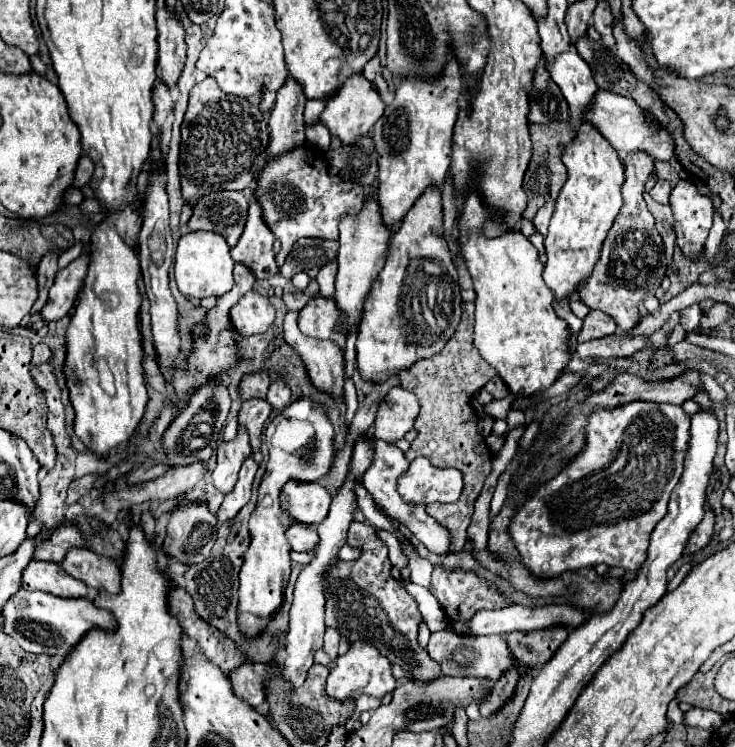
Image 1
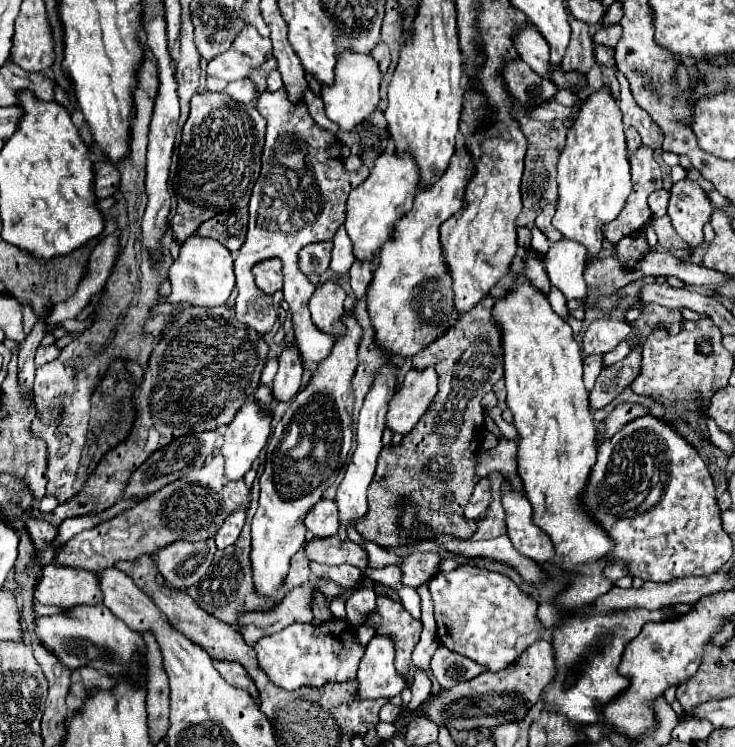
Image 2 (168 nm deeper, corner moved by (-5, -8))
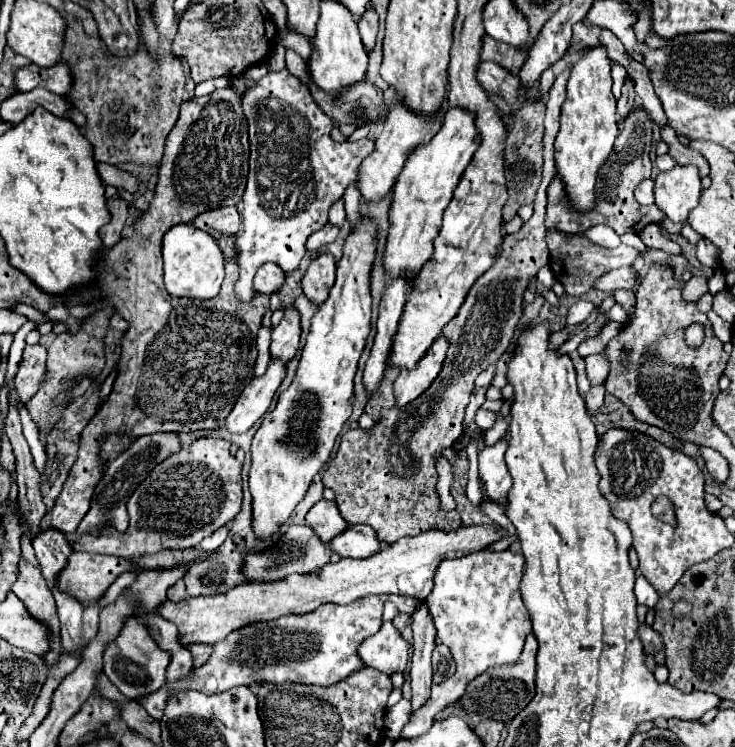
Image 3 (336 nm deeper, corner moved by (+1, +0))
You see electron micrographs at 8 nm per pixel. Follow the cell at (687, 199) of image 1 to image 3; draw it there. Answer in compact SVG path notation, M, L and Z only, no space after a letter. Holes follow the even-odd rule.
M676 165L674 169L658 173L656 177L656 205L674 223L684 223L688 219L688 213L694 209L694 205L698 207L700 193L702 185L694 165Z

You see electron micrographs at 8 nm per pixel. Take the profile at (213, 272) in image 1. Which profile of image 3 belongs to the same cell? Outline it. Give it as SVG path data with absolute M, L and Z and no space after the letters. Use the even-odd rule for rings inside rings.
M174 225L162 241L164 257L164 285L172 297L192 297L192 299L212 299L218 295L224 279L224 253L218 249L216 239L196 229L194 225Z

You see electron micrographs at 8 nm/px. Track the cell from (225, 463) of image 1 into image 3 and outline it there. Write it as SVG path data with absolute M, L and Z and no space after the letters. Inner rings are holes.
M270 361L268 371L262 377L250 381L250 385L242 391L236 405L226 417L226 429L232 435L246 433L268 411L284 375L286 367L282 365L282 361Z

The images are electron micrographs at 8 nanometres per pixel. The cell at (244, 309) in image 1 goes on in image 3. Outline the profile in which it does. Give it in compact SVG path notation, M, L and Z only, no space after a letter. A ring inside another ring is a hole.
M286 69L278 73L268 73L262 81L256 83L254 89L246 91L244 97L244 113L250 127L250 173L248 173L248 185L244 191L240 215L244 219L244 227L240 237L236 237L236 263L240 267L240 279L234 285L236 299L242 303L250 303L256 295L256 289L252 285L256 269L269 261L279 264L282 270L288 274L296 271L306 249L306 239L322 229L328 223L328 211L332 203L340 201L344 197L344 191L354 181L354 173L358 171L358 165L364 157L368 157L374 149L372 139L360 139L354 143L336 143L330 137L332 131L332 119L314 105L310 91L290 75Z

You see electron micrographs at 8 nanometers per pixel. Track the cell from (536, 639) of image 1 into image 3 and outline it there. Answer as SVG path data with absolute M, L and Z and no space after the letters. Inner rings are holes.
M530 633L526 637L526 645L522 649L522 655L512 665L502 667L490 667L486 673L472 679L466 687L464 697L460 699L460 707L464 711L472 711L482 715L484 719L494 719L502 723L510 723L534 697L534 677L536 677L536 653L538 653L538 641Z

